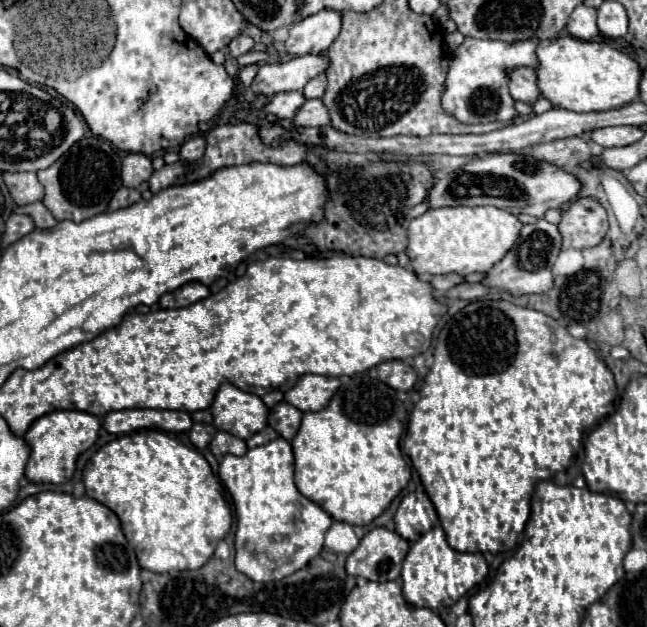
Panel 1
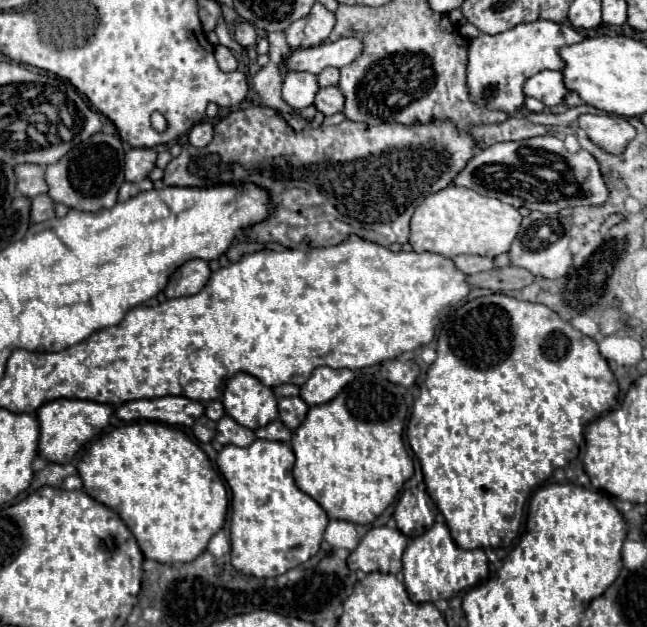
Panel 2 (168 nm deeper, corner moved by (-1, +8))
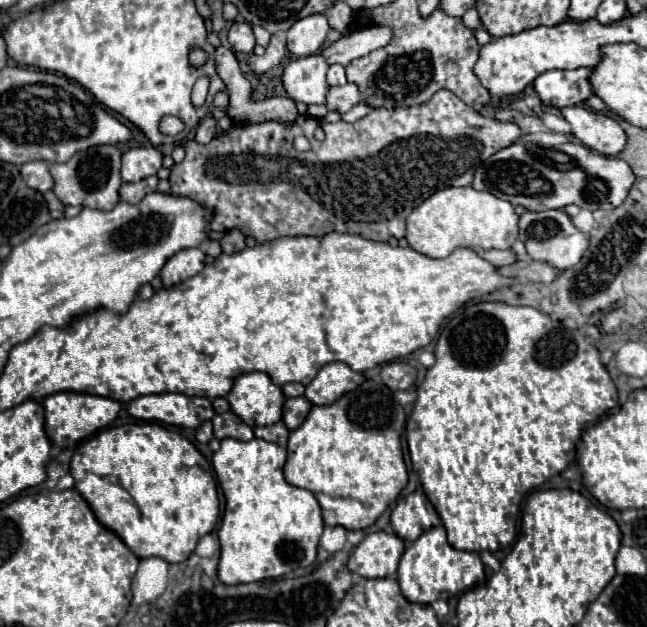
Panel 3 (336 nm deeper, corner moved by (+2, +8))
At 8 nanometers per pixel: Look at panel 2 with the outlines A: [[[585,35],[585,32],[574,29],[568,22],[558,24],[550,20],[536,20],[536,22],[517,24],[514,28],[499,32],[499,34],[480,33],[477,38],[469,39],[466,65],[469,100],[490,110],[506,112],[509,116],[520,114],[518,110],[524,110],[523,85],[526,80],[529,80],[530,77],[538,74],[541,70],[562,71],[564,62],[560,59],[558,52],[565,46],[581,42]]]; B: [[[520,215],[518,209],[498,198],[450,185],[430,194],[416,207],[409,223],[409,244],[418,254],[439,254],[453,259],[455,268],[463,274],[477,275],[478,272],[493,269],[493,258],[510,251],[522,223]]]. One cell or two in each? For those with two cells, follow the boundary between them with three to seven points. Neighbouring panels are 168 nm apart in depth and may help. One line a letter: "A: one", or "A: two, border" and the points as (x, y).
A: one
B: two, border (452, 258), (465, 253), (489, 256), (492, 259)

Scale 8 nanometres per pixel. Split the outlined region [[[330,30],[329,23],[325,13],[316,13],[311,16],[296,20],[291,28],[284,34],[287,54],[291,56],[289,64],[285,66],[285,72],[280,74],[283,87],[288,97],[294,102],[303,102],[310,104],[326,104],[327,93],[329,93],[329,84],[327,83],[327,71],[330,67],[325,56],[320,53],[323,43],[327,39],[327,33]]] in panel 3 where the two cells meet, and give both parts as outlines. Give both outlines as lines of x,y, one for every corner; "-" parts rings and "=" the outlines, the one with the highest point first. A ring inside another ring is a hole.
316,13
296,20
284,34
287,54
291,58
320,53
330,30
325,13
=
321,53
311,56
289,58
291,62
280,74
283,87
288,97
294,102
310,104
326,104
329,84
327,71
330,67

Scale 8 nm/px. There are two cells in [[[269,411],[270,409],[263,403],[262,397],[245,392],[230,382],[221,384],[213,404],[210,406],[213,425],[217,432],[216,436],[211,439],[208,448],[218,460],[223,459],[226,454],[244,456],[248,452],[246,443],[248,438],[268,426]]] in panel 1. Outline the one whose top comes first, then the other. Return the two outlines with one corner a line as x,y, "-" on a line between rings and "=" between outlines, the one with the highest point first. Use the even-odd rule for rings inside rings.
230,382
221,384
210,406
216,430
229,432
245,441
268,426
269,411
262,397
=
224,431
216,432
216,436
211,439
208,448
218,460
223,459
226,454
244,456
248,452
245,440

